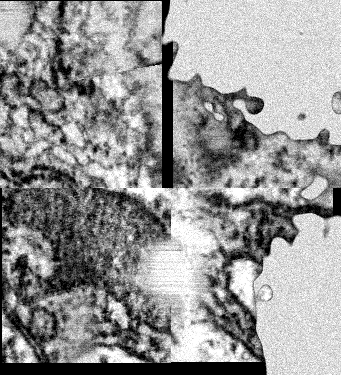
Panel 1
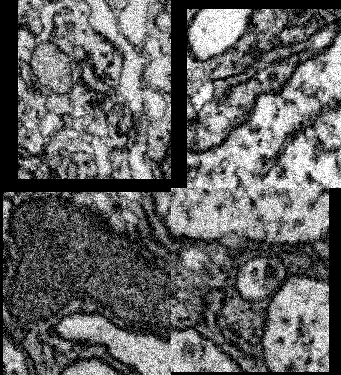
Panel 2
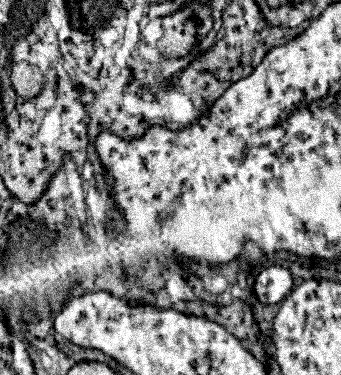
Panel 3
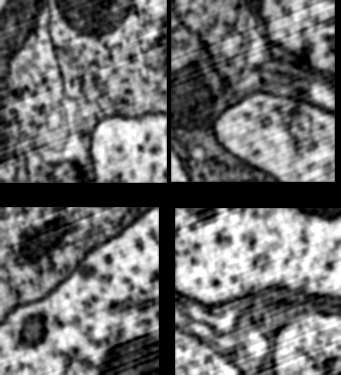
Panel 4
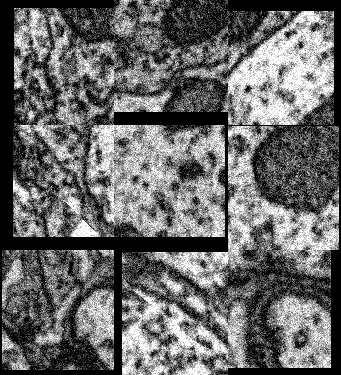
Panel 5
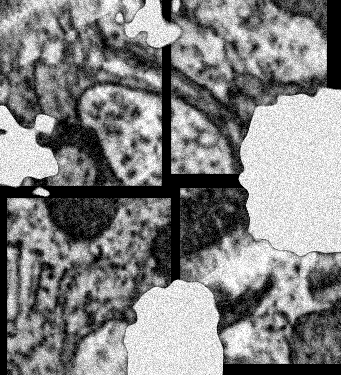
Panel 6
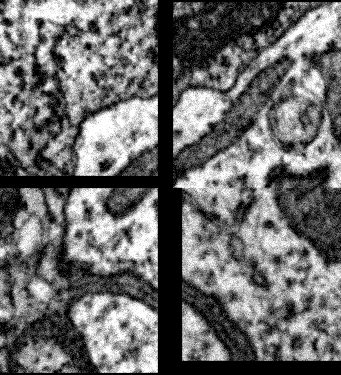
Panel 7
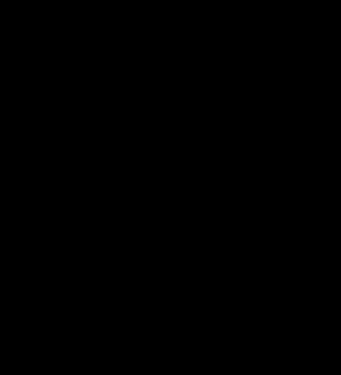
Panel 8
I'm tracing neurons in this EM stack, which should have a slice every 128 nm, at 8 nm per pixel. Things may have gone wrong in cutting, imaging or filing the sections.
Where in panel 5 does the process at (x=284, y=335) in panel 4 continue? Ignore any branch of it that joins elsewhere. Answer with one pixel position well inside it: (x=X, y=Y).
(x=322, y=363)

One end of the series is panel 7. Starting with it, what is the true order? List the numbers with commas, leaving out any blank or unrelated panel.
7, 6, 5, 4, 3, 2, 1

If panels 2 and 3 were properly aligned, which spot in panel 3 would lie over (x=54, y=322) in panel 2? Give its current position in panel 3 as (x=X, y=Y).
(x=59, y=315)

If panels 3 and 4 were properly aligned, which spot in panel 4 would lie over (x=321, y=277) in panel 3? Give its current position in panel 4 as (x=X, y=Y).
(x=318, y=300)

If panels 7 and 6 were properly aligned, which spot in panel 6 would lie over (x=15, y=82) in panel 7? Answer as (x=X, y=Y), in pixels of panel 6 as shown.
(x=15, y=303)

